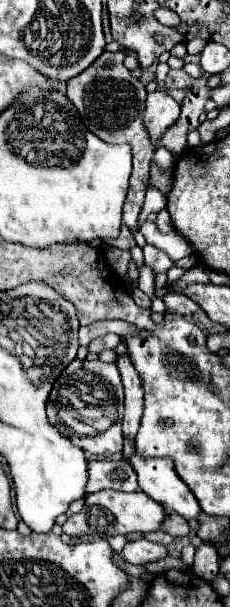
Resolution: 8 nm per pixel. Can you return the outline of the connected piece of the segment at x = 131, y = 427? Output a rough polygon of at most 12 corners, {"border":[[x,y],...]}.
{"border":[[128,354],[118,356],[126,412],[124,438],[134,442],[144,414],[144,388]]}

